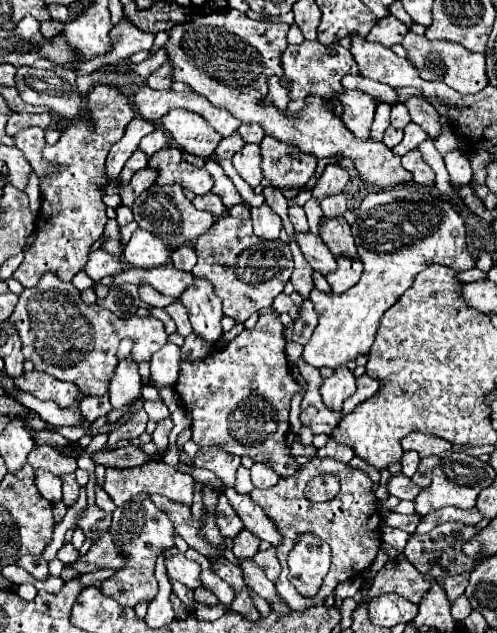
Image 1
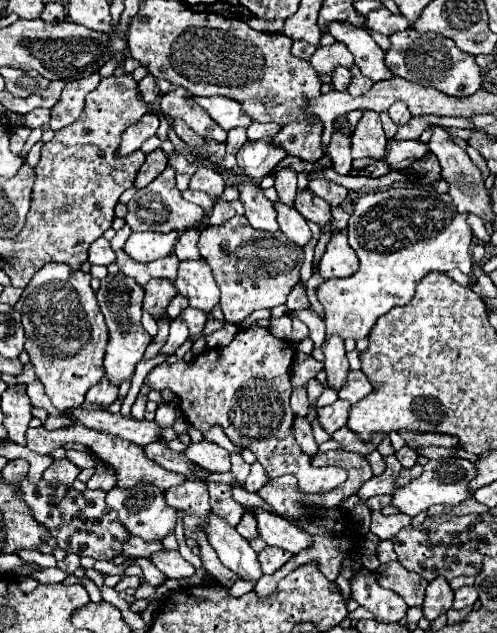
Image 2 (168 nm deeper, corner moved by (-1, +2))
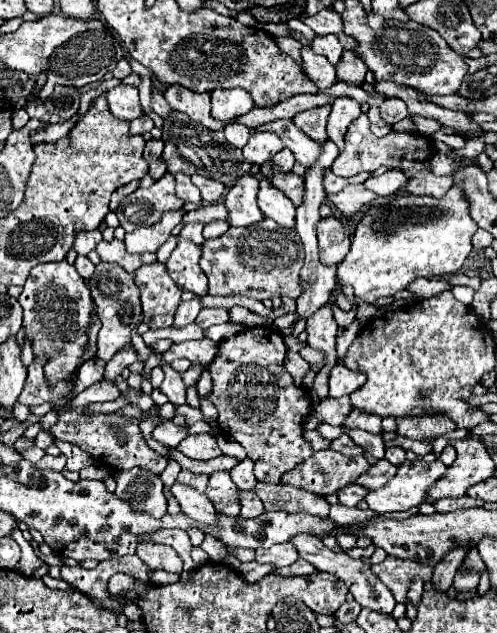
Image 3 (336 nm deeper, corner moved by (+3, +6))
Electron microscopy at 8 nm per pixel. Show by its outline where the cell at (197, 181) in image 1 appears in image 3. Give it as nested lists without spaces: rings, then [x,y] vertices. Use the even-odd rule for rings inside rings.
[[[192,176],[192,184],[200,190],[204,202],[214,204],[214,202],[222,200],[222,196],[224,196],[224,184],[216,182],[216,180],[208,180],[204,176]]]

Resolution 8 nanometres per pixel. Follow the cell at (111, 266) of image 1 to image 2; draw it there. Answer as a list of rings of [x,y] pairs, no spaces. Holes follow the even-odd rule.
[[[100,238],[100,240],[96,240],[96,242],[90,246],[88,262],[90,262],[90,264],[102,264],[102,266],[108,266],[108,264],[116,262],[116,254],[114,254],[114,250],[110,248],[110,242],[108,242],[106,238]]]

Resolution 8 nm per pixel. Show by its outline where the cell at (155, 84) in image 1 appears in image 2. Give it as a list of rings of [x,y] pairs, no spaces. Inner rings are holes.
[[[150,74],[144,76],[144,78],[138,82],[138,86],[140,86],[140,92],[142,92],[146,104],[152,104],[152,102],[156,100],[156,96],[160,94],[160,88],[158,88],[158,84],[156,84],[156,78],[152,78]]]

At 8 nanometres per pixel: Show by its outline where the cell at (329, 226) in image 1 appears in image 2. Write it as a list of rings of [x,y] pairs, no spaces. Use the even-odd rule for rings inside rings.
[[[302,190],[298,192],[296,196],[296,202],[294,202],[294,208],[306,218],[306,220],[312,220],[320,226],[320,230],[326,230],[330,228],[330,220],[332,220],[332,208],[320,200],[318,196],[314,196],[310,190]]]

